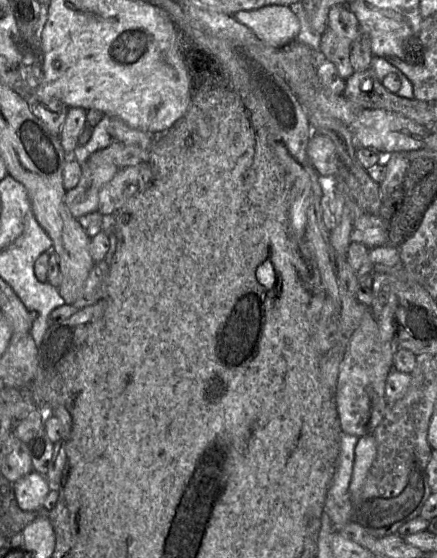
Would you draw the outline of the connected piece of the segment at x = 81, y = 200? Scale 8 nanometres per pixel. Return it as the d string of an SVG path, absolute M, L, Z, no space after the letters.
M99 151L89 156L82 165L78 184L65 194L65 204L75 219L98 211L99 192L118 171L119 168Z

